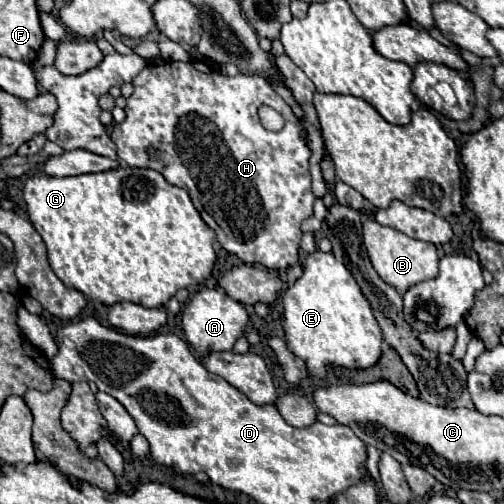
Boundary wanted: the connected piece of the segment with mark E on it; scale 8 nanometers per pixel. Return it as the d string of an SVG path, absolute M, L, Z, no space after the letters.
M313 252L303 262L301 278L287 288L283 296L283 332L287 348L305 362L309 376L325 378L327 366L341 366L341 368L371 368L381 356L381 328L371 312L369 302L361 294L353 274L335 260L333 254Z

